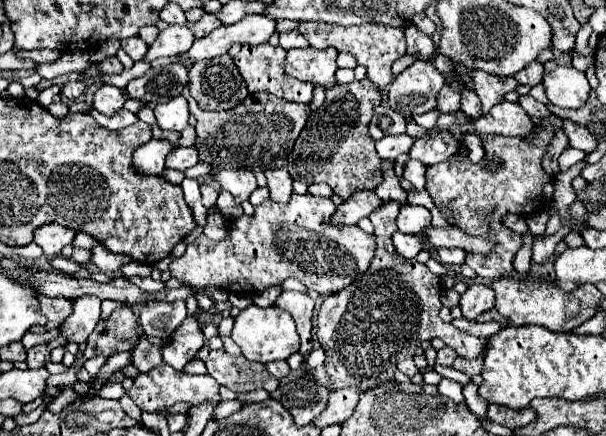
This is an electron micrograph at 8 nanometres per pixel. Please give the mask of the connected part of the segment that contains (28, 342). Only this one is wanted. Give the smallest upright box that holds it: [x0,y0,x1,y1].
[23,328,61,350]

